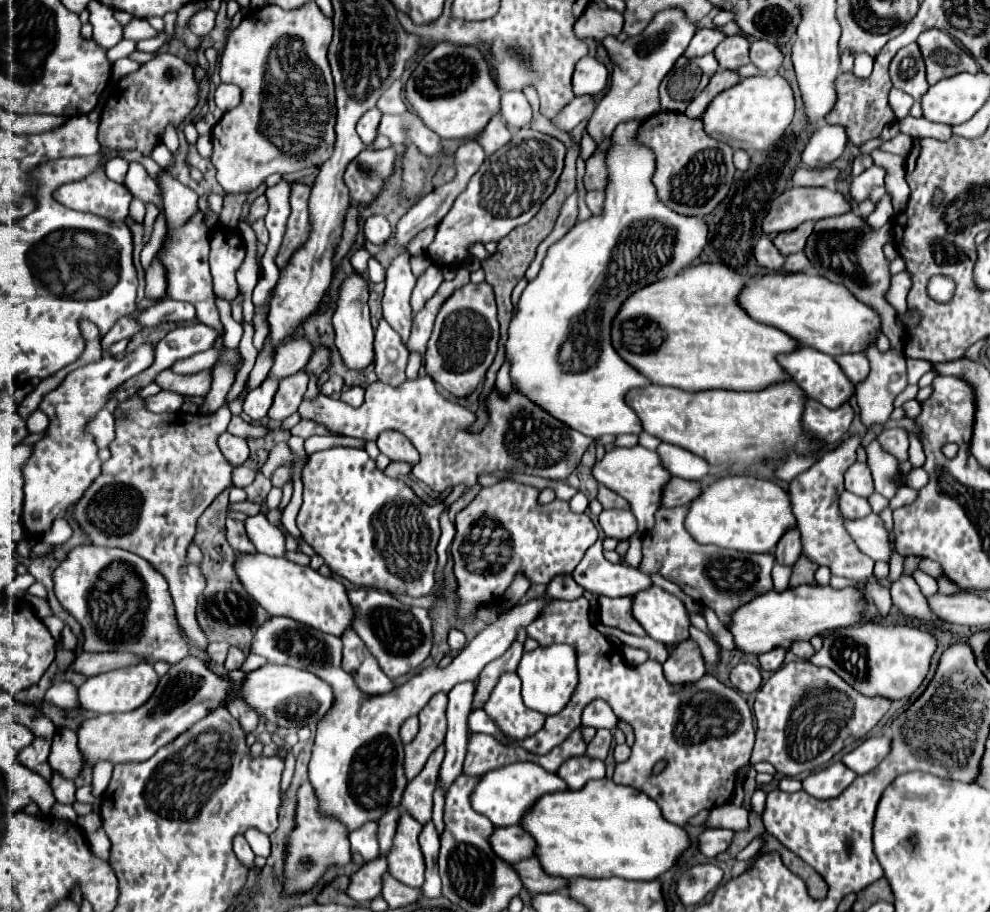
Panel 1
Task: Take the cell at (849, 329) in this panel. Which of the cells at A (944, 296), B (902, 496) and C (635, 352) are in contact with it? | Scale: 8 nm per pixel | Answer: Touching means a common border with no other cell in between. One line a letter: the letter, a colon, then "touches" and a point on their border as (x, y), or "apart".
A: apart
B: apart
C: touches (761, 321)

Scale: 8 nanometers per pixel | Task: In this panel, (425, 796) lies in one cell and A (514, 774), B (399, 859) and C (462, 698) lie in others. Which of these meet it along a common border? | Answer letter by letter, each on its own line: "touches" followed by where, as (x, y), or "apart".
A: apart
B: touches (413, 817)
C: touches (441, 763)

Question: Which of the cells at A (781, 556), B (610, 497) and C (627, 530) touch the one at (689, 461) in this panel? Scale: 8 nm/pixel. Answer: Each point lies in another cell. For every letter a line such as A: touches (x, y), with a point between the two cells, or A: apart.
A: apart
B: apart
C: apart

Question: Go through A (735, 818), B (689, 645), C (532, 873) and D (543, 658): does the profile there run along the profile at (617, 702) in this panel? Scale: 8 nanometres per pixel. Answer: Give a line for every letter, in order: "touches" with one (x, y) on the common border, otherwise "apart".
A: touches (720, 805)
B: touches (677, 683)
C: apart
D: touches (577, 670)

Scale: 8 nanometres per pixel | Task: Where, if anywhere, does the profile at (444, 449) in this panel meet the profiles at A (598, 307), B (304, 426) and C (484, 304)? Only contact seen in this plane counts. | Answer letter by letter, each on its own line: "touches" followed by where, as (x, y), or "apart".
A: touches (551, 413)
B: touches (319, 424)
C: touches (433, 380)

